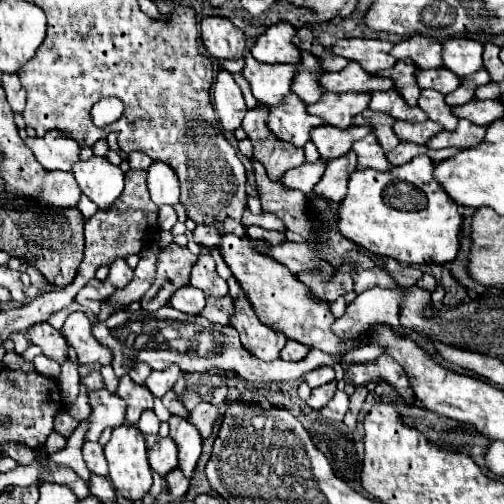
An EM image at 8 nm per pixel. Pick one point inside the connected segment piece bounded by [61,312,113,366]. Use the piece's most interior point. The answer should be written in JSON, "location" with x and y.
{"location":[77,329]}

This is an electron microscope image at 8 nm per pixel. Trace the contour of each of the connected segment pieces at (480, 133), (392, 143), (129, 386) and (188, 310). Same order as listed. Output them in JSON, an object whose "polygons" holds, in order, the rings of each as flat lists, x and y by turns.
{"polygons":[[[459,120,453,132,439,132,425,146,427,148,473,148,473,144,481,144,485,138,485,126,475,126,469,120]],[[365,110,353,118,353,126,371,126,373,128,373,134,377,136,377,140,385,152,393,150,399,144,399,138,395,136,395,132,391,128,393,122,395,120,391,116,387,116,383,112,373,112,373,110]],[[127,374,119,380,117,394,127,402,127,424,137,424,141,412,153,410,153,396,145,386,135,384]],[[185,286,185,288,179,288,179,290,171,296,171,302,169,302,169,304,171,304,173,308,177,308,179,312,199,316,201,310,205,308,205,294,203,294,199,288]]]}

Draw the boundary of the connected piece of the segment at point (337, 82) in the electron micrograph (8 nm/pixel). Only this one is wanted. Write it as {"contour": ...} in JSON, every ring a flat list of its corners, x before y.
{"contour":[[349,62,339,72,323,72,319,84,325,92,375,92,393,88,393,80,367,74,357,62]]}

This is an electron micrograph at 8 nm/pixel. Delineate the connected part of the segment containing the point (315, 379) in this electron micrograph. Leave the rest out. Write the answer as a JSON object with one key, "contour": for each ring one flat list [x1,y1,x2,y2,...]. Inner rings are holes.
{"contour":[[323,366,323,368,317,368,317,370,309,372,309,374,305,374,305,382,307,382,311,388,317,388,317,386,327,384,327,382,331,382,331,380,335,380,335,372,333,372,331,366]]}

